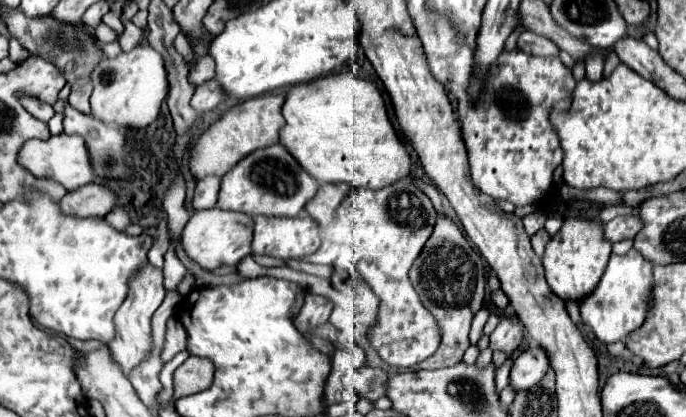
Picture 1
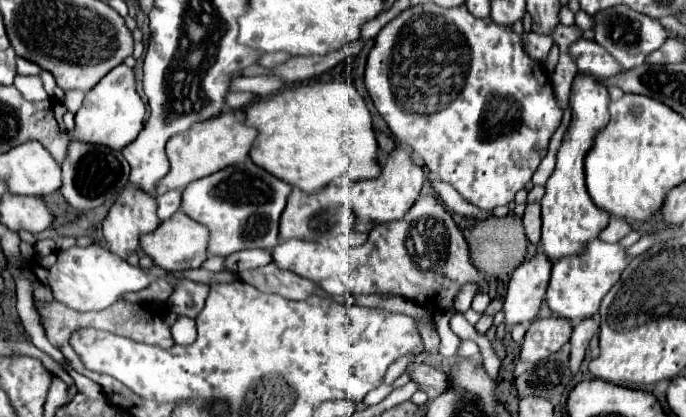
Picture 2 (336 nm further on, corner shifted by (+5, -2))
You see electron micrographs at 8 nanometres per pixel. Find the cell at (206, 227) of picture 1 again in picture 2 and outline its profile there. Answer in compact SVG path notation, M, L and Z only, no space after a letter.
M178 210L170 220L162 222L154 232L142 236L144 252L164 270L200 268L202 262L208 258L208 242L210 242L210 230L204 224L190 220L190 216L186 216L182 210Z

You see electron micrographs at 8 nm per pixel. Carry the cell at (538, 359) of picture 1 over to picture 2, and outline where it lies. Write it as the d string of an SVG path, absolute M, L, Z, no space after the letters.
M536 318L526 332L520 348L522 362L540 362L558 352L572 334L572 324L566 318Z

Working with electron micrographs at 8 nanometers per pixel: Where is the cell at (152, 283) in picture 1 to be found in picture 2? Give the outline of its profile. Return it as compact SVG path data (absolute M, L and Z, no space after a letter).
M128 186L124 192L118 196L114 206L110 208L106 220L104 220L104 238L108 244L108 250L122 260L128 260L130 254L140 254L140 236L154 232L154 228L160 226L160 220L156 216L156 200L142 190Z

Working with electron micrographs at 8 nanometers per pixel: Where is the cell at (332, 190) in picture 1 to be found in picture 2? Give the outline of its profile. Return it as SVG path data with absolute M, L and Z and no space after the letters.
M292 188L288 204L280 218L280 238L320 240L332 234L338 222L338 208L324 208L316 194L306 194Z

